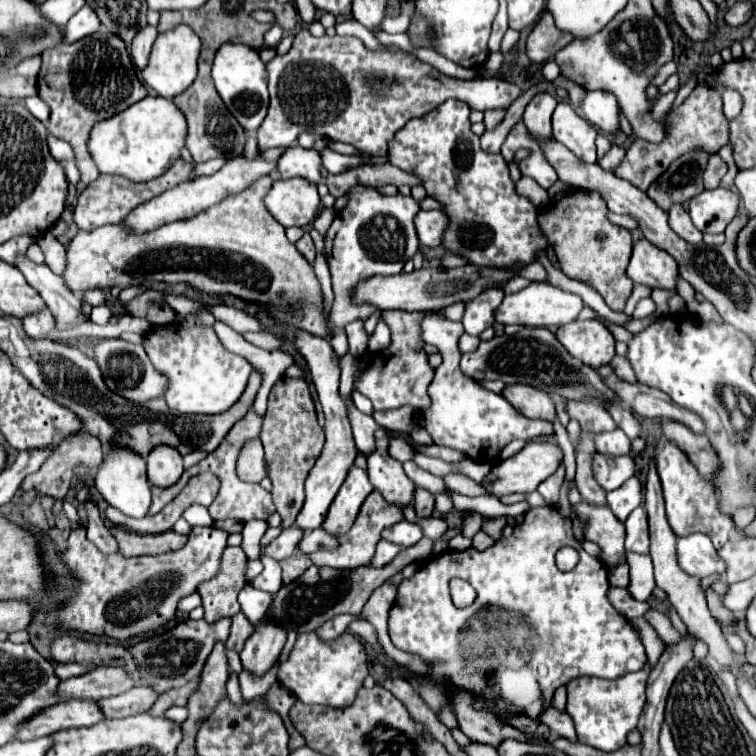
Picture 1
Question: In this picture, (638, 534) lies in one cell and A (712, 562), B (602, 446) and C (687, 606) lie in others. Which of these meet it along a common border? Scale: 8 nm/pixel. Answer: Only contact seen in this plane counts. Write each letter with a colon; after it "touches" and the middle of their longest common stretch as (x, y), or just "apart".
A: apart
B: apart
C: touches (648, 528)

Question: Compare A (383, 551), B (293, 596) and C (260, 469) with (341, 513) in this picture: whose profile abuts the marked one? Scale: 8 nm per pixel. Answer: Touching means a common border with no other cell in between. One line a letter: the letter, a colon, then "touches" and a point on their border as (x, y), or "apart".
A: apart
B: apart
C: apart

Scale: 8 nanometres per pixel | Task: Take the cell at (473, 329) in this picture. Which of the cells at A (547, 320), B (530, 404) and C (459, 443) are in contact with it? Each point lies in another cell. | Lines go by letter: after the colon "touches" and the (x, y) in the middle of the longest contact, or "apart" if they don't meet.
A: touches (498, 307)
B: apart
C: touches (462, 325)

